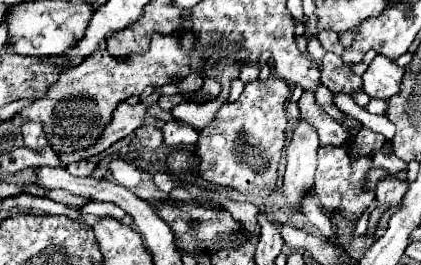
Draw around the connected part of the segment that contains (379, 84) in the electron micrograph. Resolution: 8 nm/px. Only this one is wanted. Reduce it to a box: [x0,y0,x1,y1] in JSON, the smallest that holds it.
[363,55,405,101]

